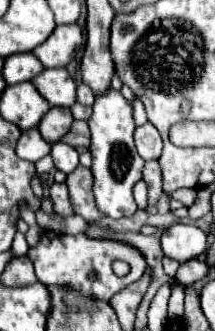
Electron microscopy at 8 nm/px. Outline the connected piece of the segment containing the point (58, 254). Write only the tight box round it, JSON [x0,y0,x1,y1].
[27,231,147,301]

